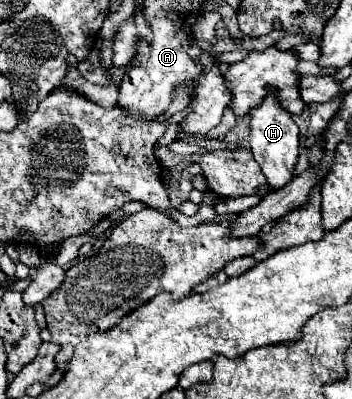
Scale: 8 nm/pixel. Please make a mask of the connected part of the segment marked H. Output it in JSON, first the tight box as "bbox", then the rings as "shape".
{"bbox":[250,93,300,191],"shape":[[[270,93],[262,101],[262,105],[250,111],[250,151],[258,161],[258,165],[262,167],[262,173],[266,175],[266,183],[272,191],[282,189],[292,181],[294,167],[300,155],[300,131],[292,121],[290,113],[278,105],[274,93]]]}

